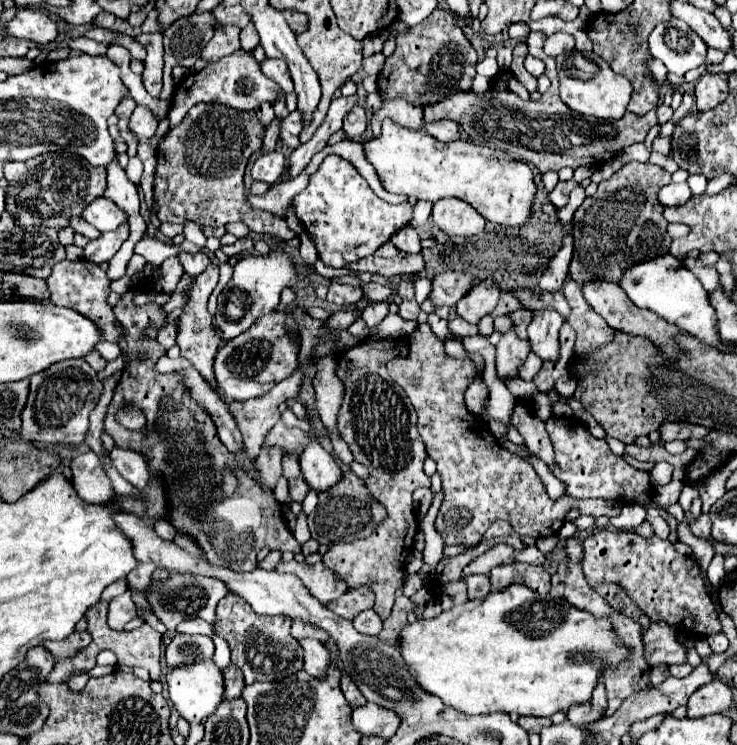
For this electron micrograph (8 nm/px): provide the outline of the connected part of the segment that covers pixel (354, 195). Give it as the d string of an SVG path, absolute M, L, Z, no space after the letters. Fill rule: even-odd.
M338 154L324 158L320 170L310 176L306 190L294 198L294 206L306 232L314 236L320 258L324 264L334 268L344 268L364 256L374 254L376 248L390 240L398 228L404 228L412 216L410 202L384 202L372 192L362 174Z

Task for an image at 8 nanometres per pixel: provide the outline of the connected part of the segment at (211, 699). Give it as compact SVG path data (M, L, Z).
M212 660L174 668L168 674L168 692L174 708L186 722L204 724L224 700L224 674L214 666Z

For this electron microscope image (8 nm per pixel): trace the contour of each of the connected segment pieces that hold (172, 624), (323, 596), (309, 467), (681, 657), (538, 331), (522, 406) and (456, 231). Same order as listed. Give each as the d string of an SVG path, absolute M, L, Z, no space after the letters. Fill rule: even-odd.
M170 574L164 584L152 582L148 586L148 592L146 592L154 614L166 624L168 630L174 630L184 620L200 618L200 620L206 620L212 626L214 634L216 634L216 628L214 628L216 606L226 594L228 594L228 588L222 580L206 578L206 576L194 576L194 574Z
M280 562L278 564L278 572L288 572L288 574L296 574L302 584L310 590L310 594L318 600L322 600L324 604L330 604L332 600L336 600L338 596L344 596L348 586L344 580L340 580L338 576L334 576L334 572L330 572L322 562L318 564L304 564L304 562Z
M312 442L300 456L302 476L306 474L306 482L310 488L322 492L338 484L342 480L342 468L336 464L334 456L326 452L318 442Z
M664 620L652 622L648 630L644 630L646 640L646 662L650 666L658 664L682 664L686 662L686 648L678 642L678 636L670 624Z
M554 310L536 312L528 326L528 342L532 352L538 354L544 362L556 362L560 358L560 340L558 330L564 324L564 318Z
M518 402L514 408L512 424L518 428L518 432L524 438L524 444L534 452L550 470L556 470L558 464L554 460L554 448L552 440L544 428L544 422L532 412L532 406L528 402Z
M440 200L434 204L432 222L450 238L478 236L486 228L486 218L462 200Z

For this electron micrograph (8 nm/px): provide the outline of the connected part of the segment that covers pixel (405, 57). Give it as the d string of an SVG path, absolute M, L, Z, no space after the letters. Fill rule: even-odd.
M436 8L424 22L396 38L396 50L386 58L386 64L378 74L378 90L382 100L404 98L406 102L424 108L436 104L438 98L470 92L476 76L476 62L476 50L456 24L452 12Z

